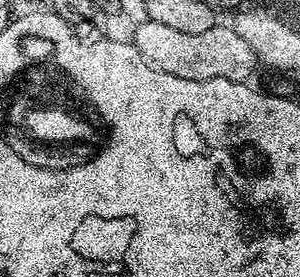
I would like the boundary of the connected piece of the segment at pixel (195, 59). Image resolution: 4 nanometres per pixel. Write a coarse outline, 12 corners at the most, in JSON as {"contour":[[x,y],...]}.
{"contour":[[138,23],[133,45],[181,80],[247,82],[253,48],[230,25]]}

